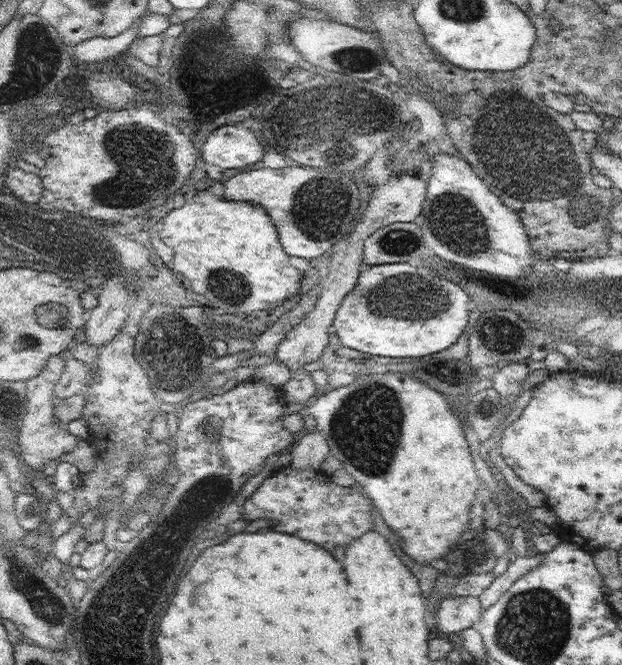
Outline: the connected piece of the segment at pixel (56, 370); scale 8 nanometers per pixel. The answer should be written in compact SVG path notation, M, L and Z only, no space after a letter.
M54 355L48 357L46 367L38 377L30 378L26 381L26 416L22 422L19 422L18 433L15 440L18 440L20 459L23 462L24 469L42 470L50 460L56 460L66 453L71 453L76 448L77 441L74 435L71 435L63 427L54 423L54 385L58 383L65 368L67 355Z

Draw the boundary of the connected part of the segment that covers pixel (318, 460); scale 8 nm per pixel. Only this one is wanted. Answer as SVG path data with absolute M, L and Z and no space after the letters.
M316 428L303 430L300 440L294 442L290 451L292 467L321 470L322 461L328 456L330 448L320 428Z

